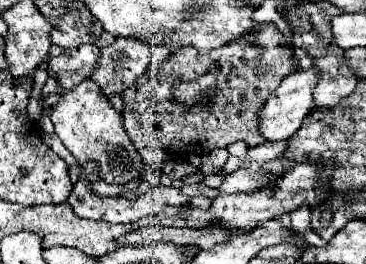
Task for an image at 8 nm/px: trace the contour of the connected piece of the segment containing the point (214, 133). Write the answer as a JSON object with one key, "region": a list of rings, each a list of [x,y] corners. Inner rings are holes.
{"region":[[[265,23],[265,27],[259,27],[239,41],[205,55],[195,51],[195,47],[183,47],[163,63],[155,77],[147,69],[133,87],[123,91],[125,109],[121,115],[125,131],[139,151],[161,147],[175,155],[205,155],[235,141],[245,141],[251,147],[261,145],[265,141],[257,129],[259,109],[269,93],[279,87],[283,77],[293,73],[293,59],[293,49],[285,45],[283,35],[273,23]],[[203,73],[213,73],[217,77],[217,91],[211,103],[185,107],[171,101],[171,87],[175,81],[191,81]]]}

